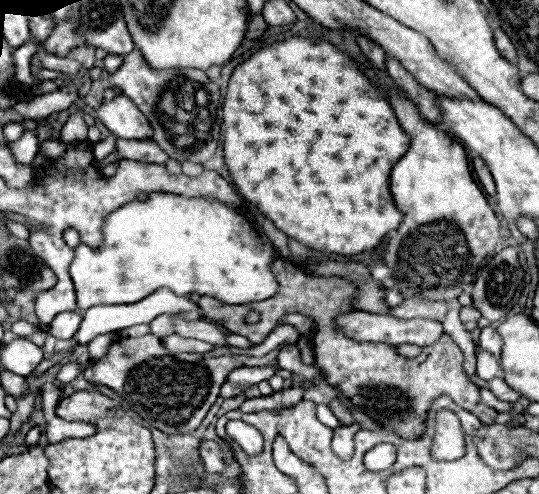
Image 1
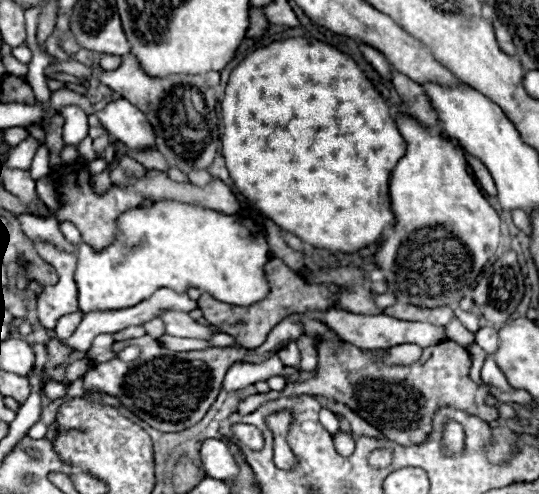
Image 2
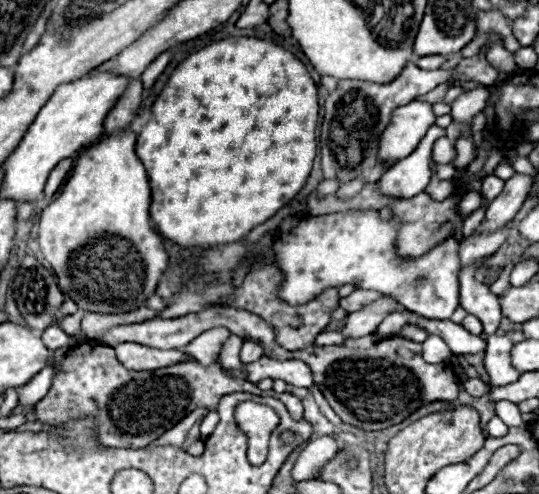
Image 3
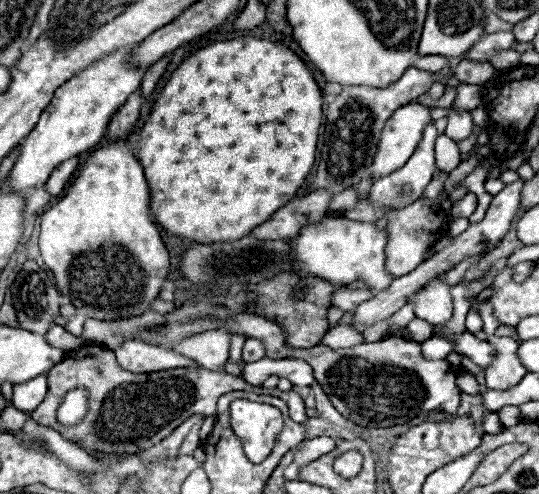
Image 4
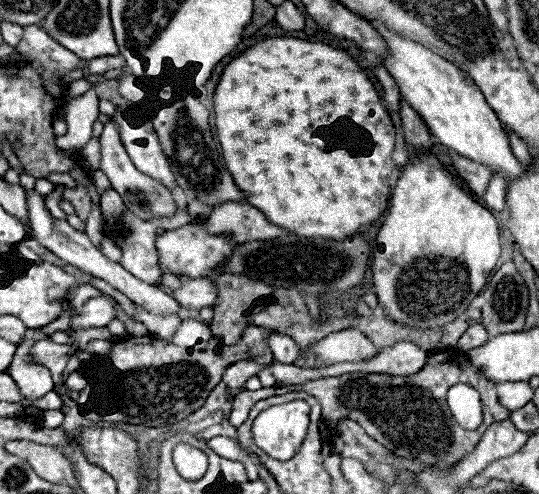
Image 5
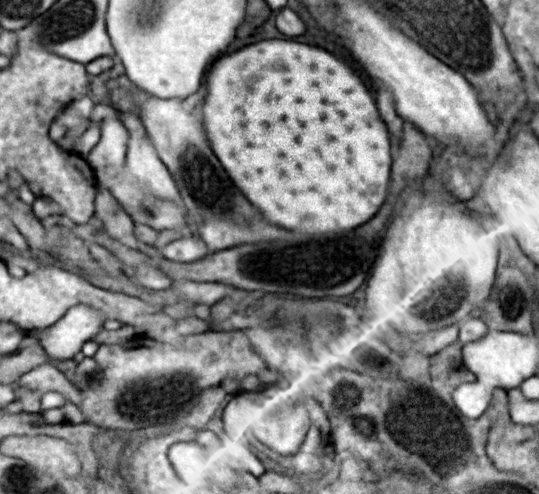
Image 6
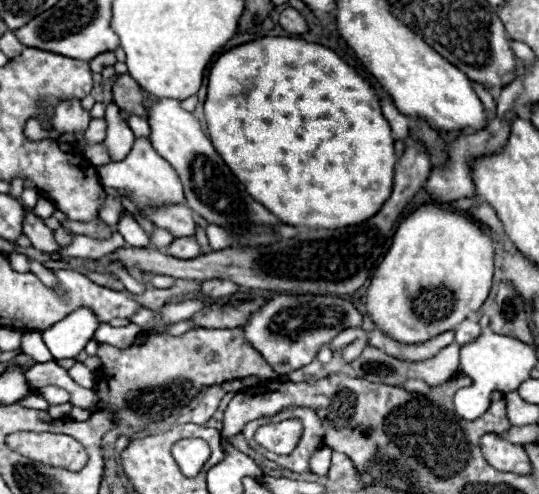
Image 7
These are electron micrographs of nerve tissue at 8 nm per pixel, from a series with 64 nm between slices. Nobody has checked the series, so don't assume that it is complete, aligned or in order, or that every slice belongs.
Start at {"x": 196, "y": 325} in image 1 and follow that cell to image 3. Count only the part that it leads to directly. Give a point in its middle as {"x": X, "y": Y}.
{"x": 360, "y": 324}

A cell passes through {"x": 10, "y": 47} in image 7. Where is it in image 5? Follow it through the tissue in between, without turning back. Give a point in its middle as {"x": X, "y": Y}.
{"x": 12, "y": 34}

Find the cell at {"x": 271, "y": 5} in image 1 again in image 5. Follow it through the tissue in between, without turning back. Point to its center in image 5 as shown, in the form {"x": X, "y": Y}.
{"x": 288, "y": 18}

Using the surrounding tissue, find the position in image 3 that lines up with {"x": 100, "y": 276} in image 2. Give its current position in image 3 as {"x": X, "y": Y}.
{"x": 438, "y": 276}

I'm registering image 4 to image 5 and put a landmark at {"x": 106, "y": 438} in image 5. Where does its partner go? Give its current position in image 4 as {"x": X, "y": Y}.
{"x": 432, "y": 438}

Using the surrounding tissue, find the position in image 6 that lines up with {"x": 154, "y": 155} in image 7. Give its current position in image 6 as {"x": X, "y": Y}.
{"x": 151, "y": 158}

